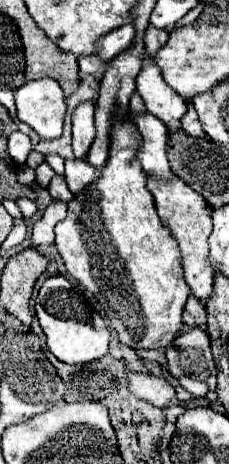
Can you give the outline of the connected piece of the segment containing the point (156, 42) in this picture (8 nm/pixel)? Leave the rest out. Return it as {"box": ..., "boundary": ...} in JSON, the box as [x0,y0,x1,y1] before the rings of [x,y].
{"box":[145,25,169,57],"boundary":[[[149,25],[147,33],[145,33],[145,45],[147,45],[147,53],[151,57],[155,57],[157,49],[161,49],[165,45],[165,41],[169,39],[169,33],[163,29],[155,29],[153,25]]]}

